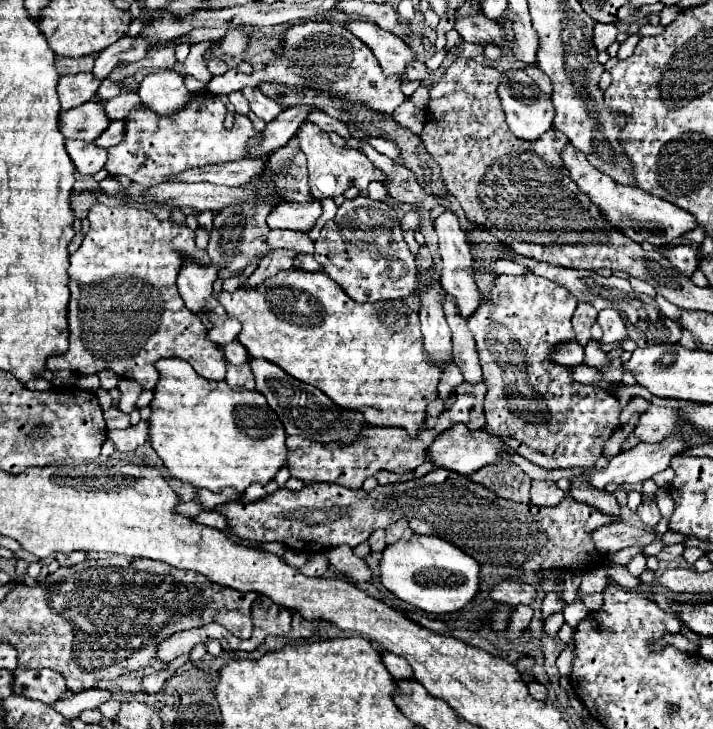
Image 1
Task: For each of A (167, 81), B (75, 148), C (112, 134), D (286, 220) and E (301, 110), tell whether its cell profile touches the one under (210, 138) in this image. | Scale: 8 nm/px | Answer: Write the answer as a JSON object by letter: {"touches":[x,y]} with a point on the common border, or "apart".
{"A":{"touches":[169,114]},"B":{"touches":[106,157]},"C":{"touches":[121,138]},"D":"apart","E":{"touches":[256,142]}}

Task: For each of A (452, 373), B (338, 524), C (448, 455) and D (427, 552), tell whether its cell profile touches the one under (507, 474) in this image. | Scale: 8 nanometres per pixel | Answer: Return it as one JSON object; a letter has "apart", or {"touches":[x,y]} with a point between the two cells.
{"A":"apart","B":{"touches":[495,492]},"C":{"touches":[482,466]},"D":"apart"}

